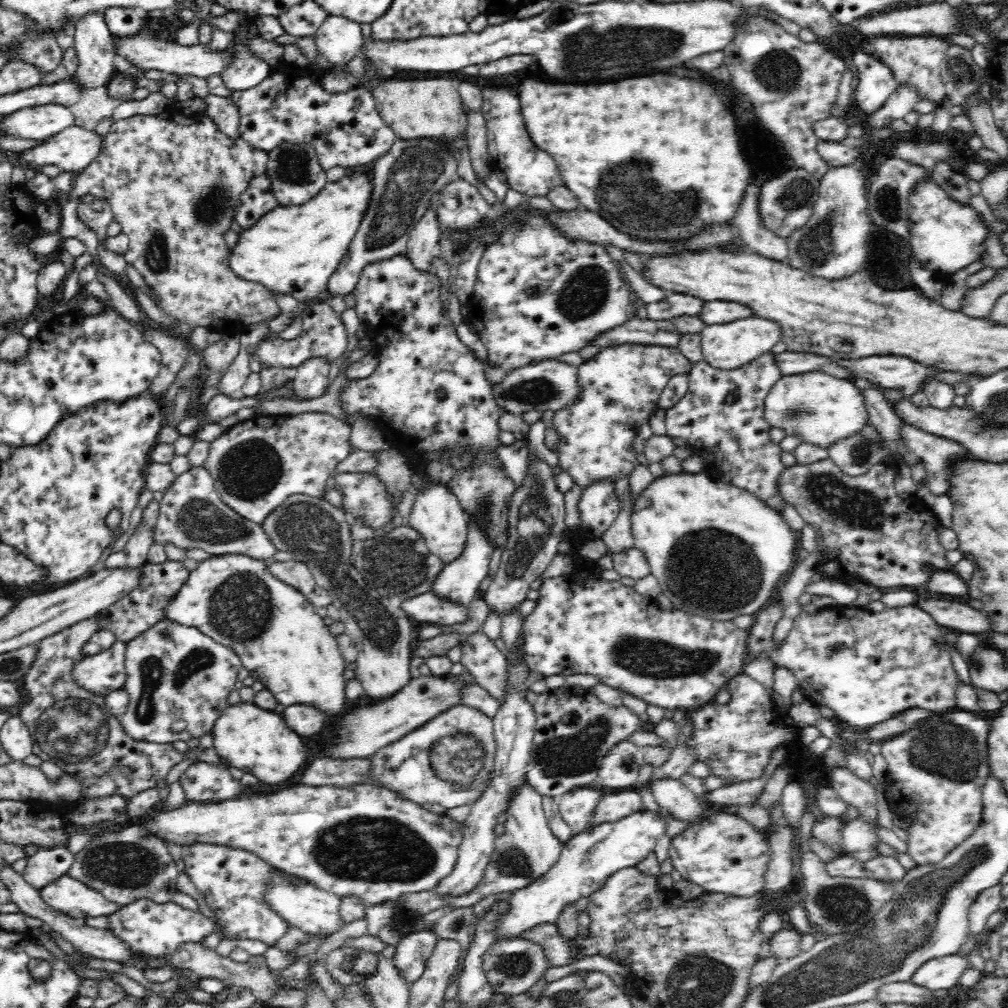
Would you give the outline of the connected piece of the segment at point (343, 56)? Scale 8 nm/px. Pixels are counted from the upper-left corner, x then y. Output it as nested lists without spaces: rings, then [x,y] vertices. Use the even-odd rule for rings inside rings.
[[[328,15],[323,20],[320,28],[316,30],[315,41],[320,53],[324,54],[324,58],[335,66],[332,70],[343,72],[342,66],[346,62],[350,62],[352,58],[359,55],[360,50],[365,42],[365,38],[360,27],[360,22],[354,22],[350,18],[336,15]]]

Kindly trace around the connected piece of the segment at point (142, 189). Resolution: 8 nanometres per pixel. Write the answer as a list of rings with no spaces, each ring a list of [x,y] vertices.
[[[183,112],[134,115],[111,125],[100,156],[80,171],[67,198],[93,194],[108,202],[114,221],[122,225],[121,230],[129,238],[128,250],[122,254],[125,261],[144,277],[156,297],[155,303],[181,322],[175,327],[152,325],[186,343],[191,330],[198,327],[214,326],[220,320],[228,326],[232,320],[234,328],[272,320],[281,312],[270,290],[234,275],[228,265],[230,248],[224,240],[224,234],[234,224],[240,196],[254,178],[265,173],[267,162],[267,152],[254,149],[240,137],[229,138],[204,112],[193,117]]]

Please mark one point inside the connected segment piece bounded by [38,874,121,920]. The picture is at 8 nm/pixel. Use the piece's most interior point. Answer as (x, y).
(68, 895)

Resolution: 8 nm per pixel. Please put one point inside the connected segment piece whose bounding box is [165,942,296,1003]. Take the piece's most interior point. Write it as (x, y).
(193, 957)

